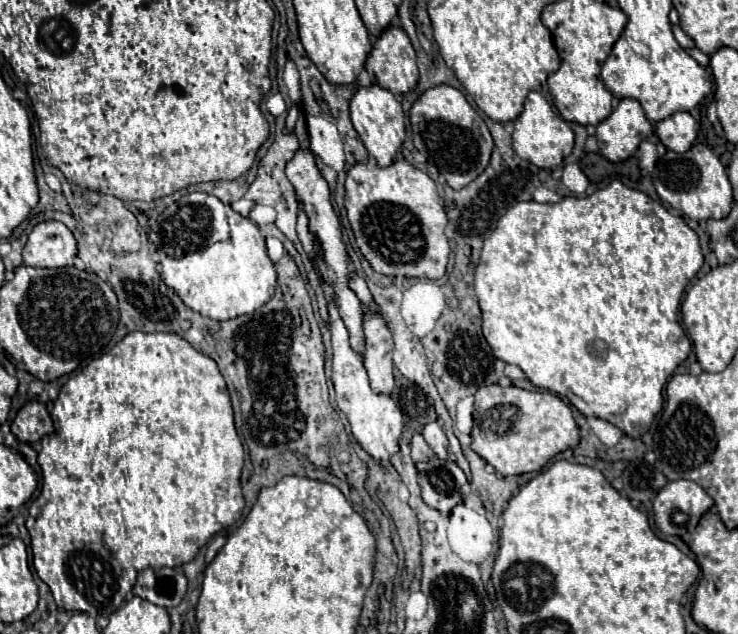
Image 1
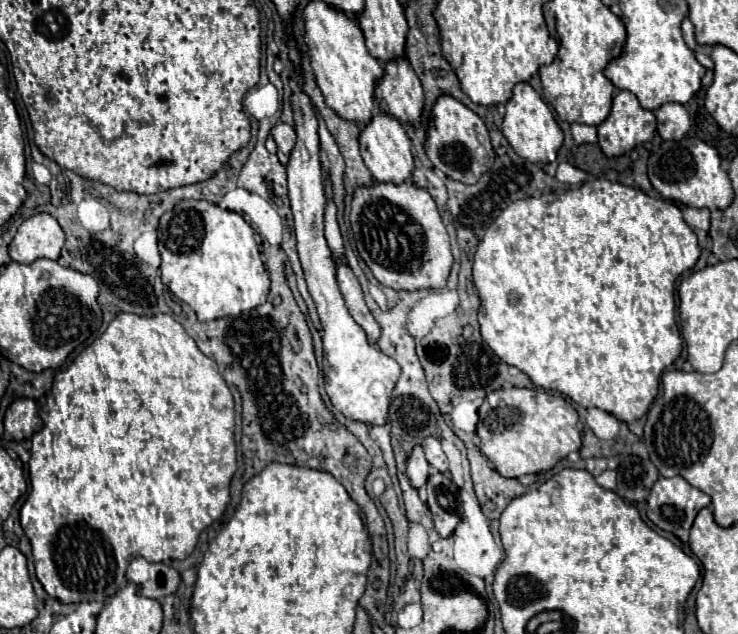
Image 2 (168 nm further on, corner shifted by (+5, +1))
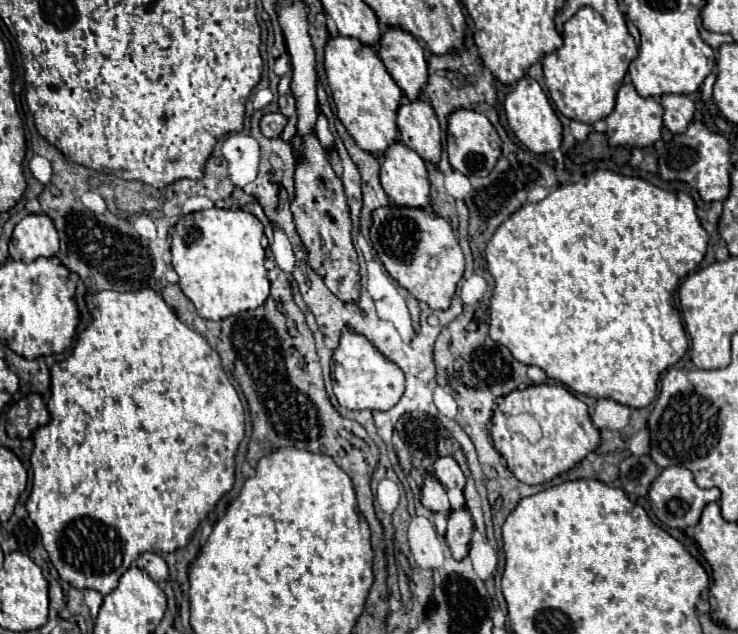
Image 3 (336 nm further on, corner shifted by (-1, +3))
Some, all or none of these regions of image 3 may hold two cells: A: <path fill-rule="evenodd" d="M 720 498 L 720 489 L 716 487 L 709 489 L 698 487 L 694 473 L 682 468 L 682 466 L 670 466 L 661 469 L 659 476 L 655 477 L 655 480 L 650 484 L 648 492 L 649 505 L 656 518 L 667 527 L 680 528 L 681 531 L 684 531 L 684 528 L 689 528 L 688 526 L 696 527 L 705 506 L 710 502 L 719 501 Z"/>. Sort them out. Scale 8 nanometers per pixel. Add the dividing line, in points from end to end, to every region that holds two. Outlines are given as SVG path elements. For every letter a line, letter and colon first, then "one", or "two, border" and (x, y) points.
A: one

